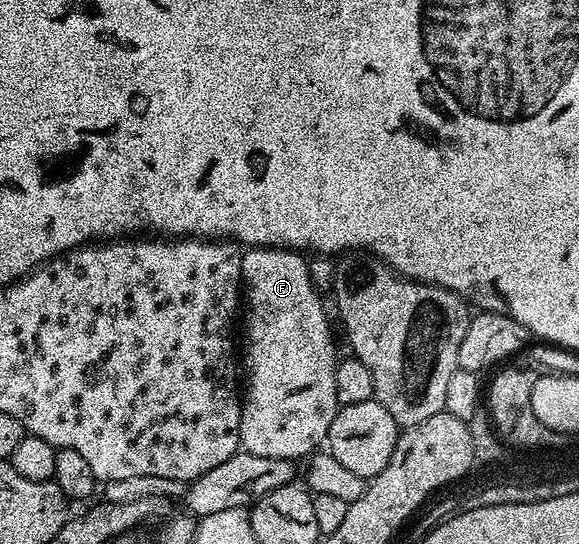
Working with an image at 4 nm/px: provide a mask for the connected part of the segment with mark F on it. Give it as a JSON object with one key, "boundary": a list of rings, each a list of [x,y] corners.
{"boundary":[[[248,248],[241,259],[241,289],[245,294],[245,313],[247,309],[247,373],[245,369],[239,444],[253,455],[306,458],[326,442],[329,427],[341,408],[333,383],[337,364],[335,341],[319,298],[320,290],[309,279],[308,258],[294,249]]]}

